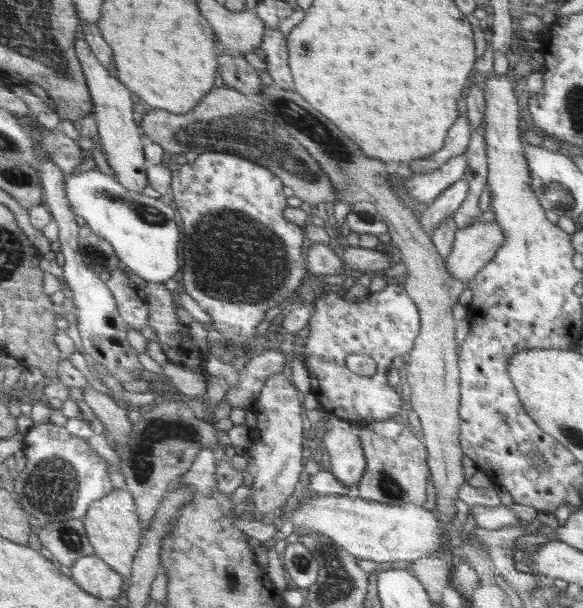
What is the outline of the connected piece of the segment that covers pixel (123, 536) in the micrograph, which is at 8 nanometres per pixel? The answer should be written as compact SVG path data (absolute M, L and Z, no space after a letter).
M125 487L117 488L112 494L93 502L89 506L88 513L83 518L83 525L88 535L88 540L93 546L94 555L99 556L125 578L131 577L131 561L136 557L136 552L140 549L139 537L141 537L141 527L139 527L140 517L135 513L134 496Z

